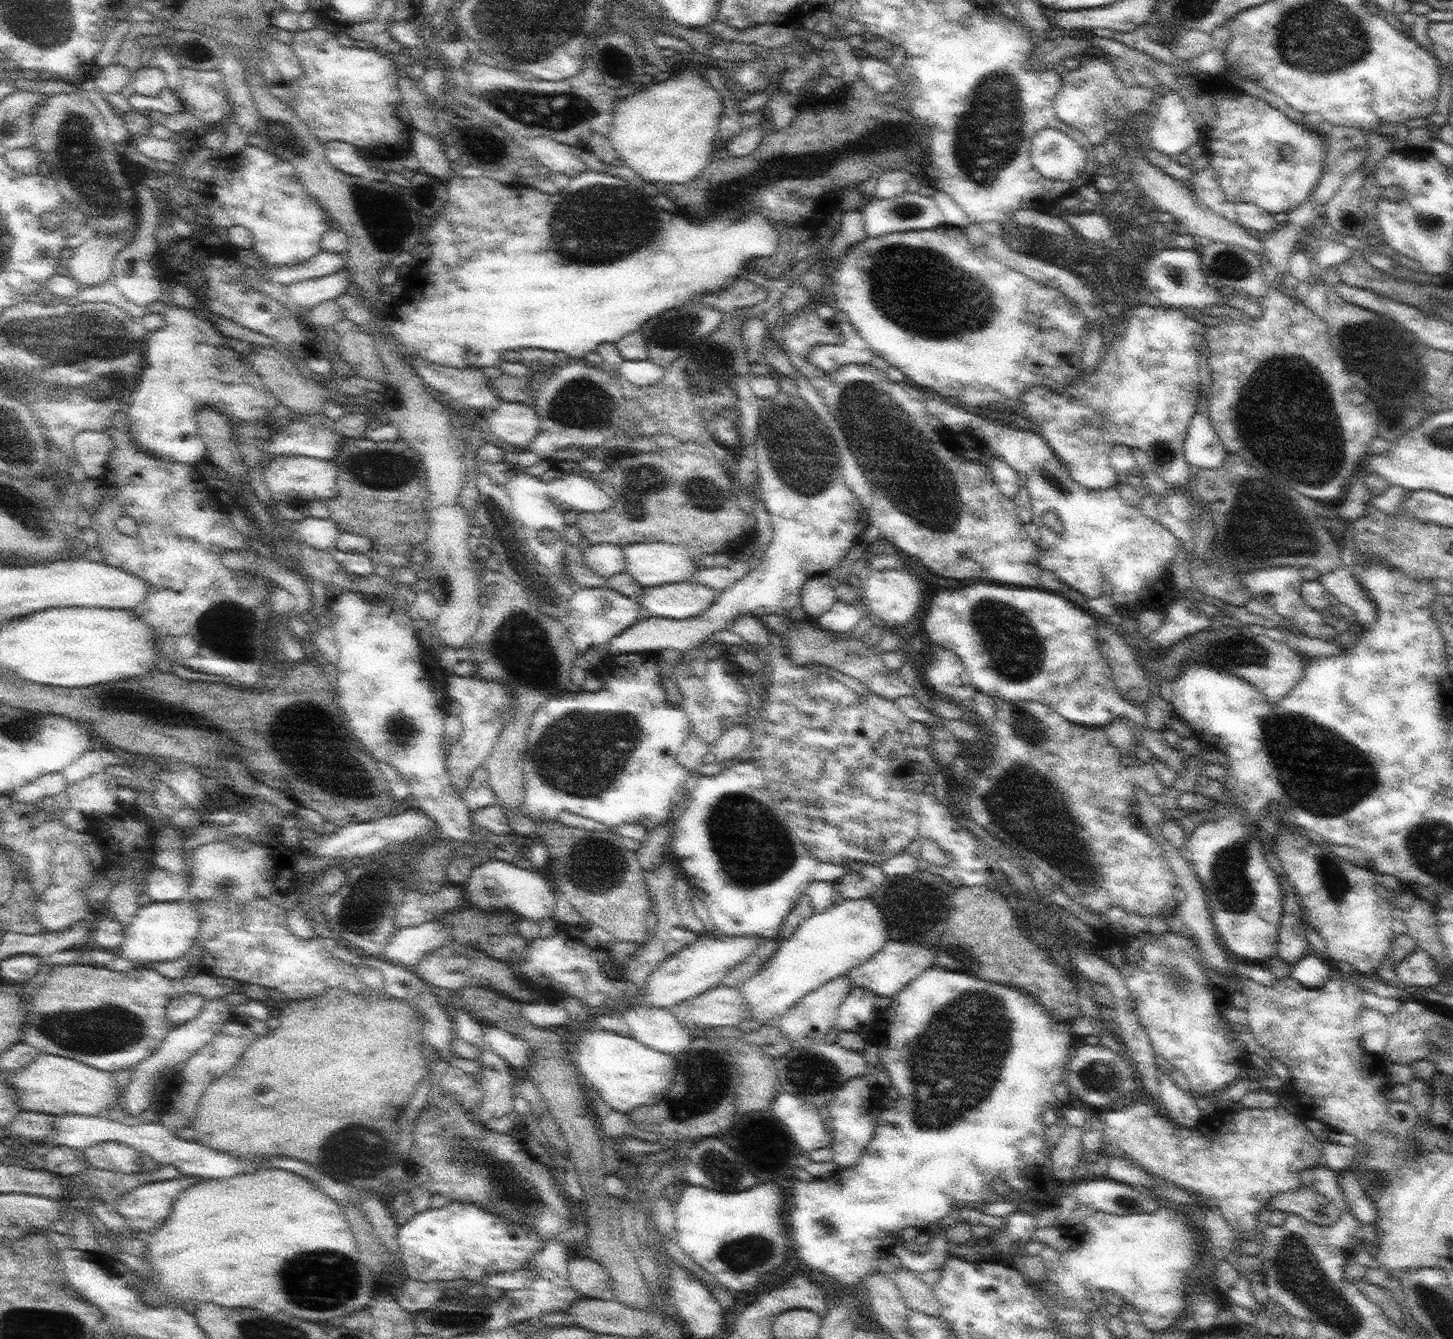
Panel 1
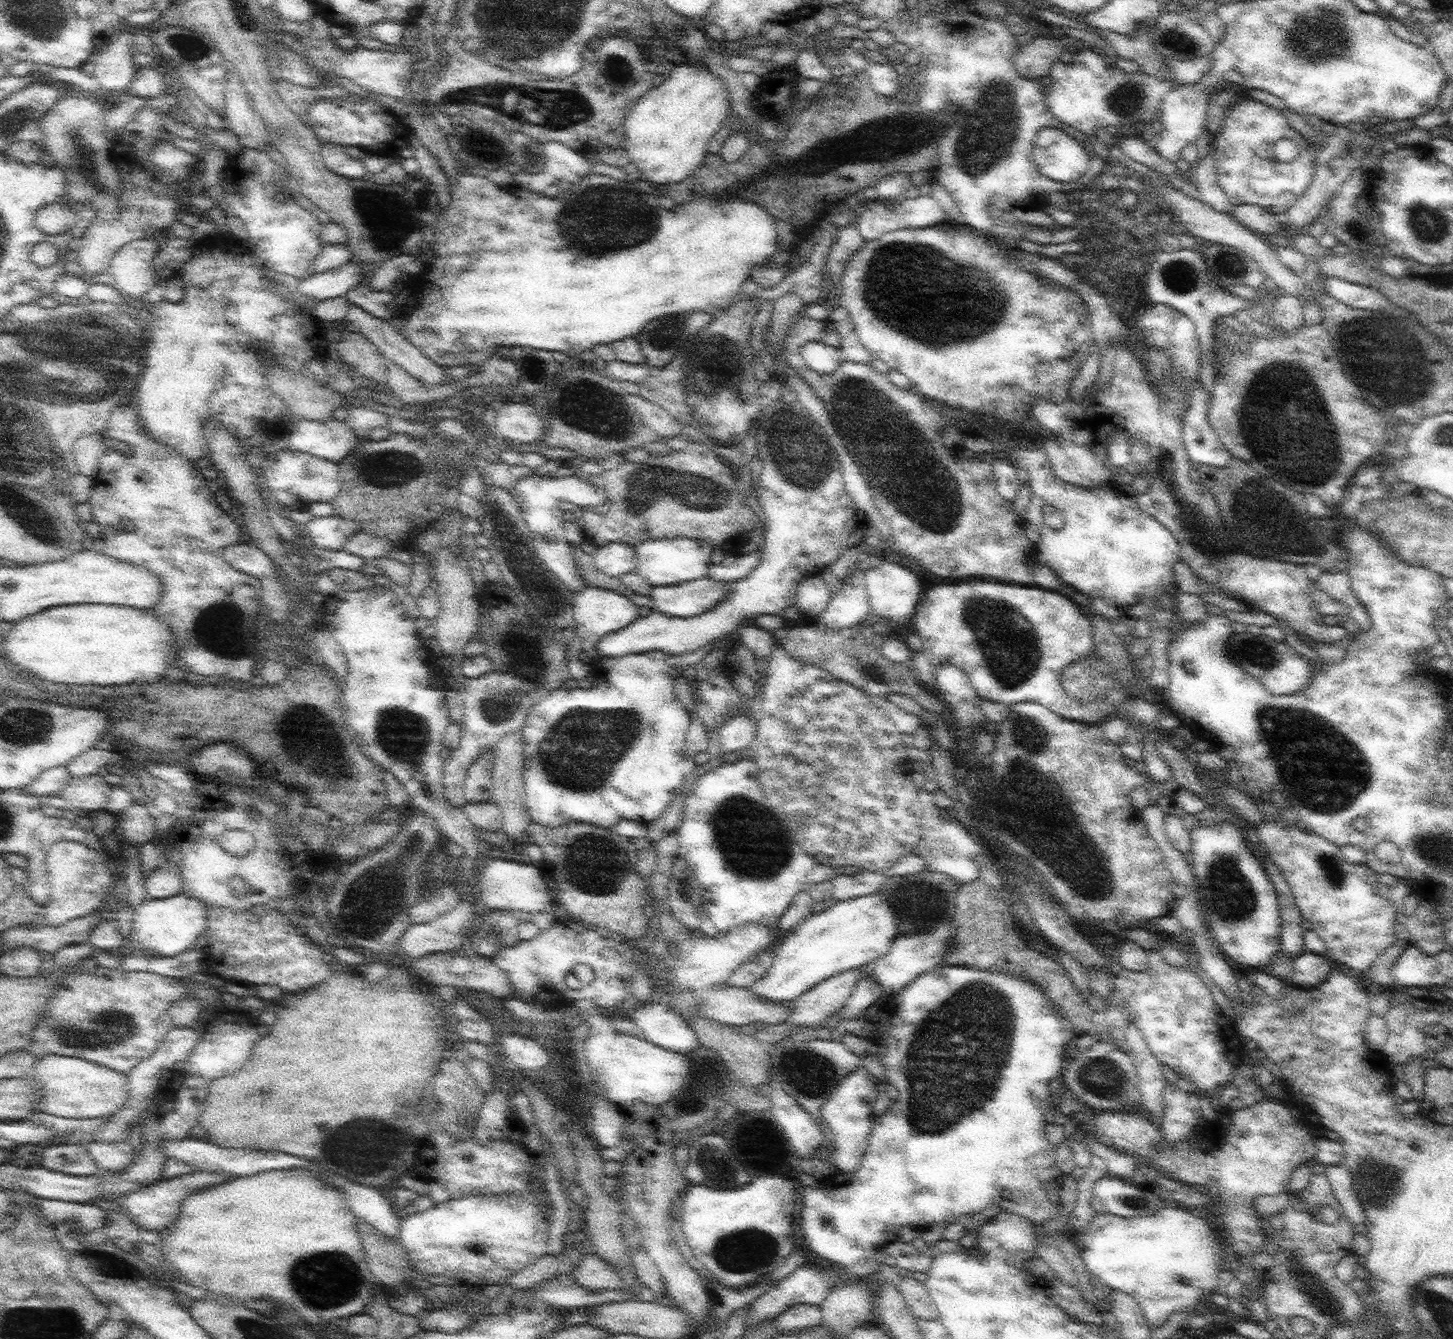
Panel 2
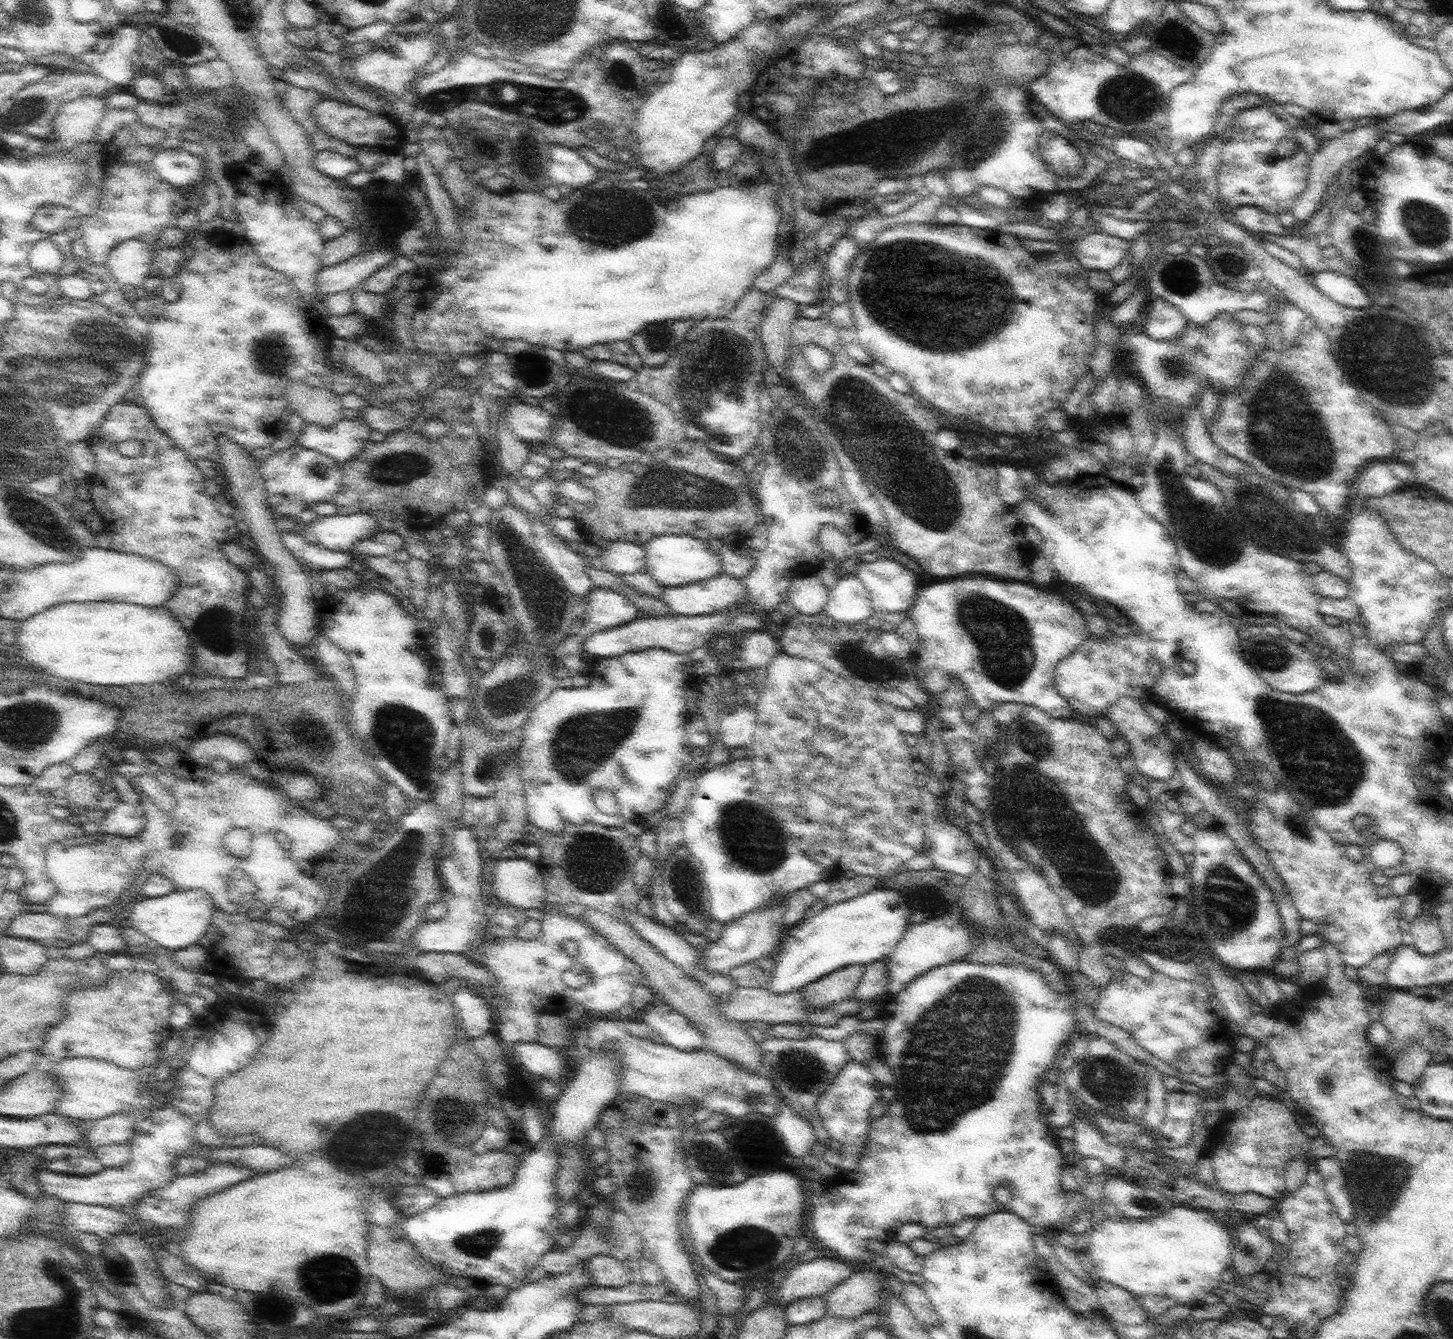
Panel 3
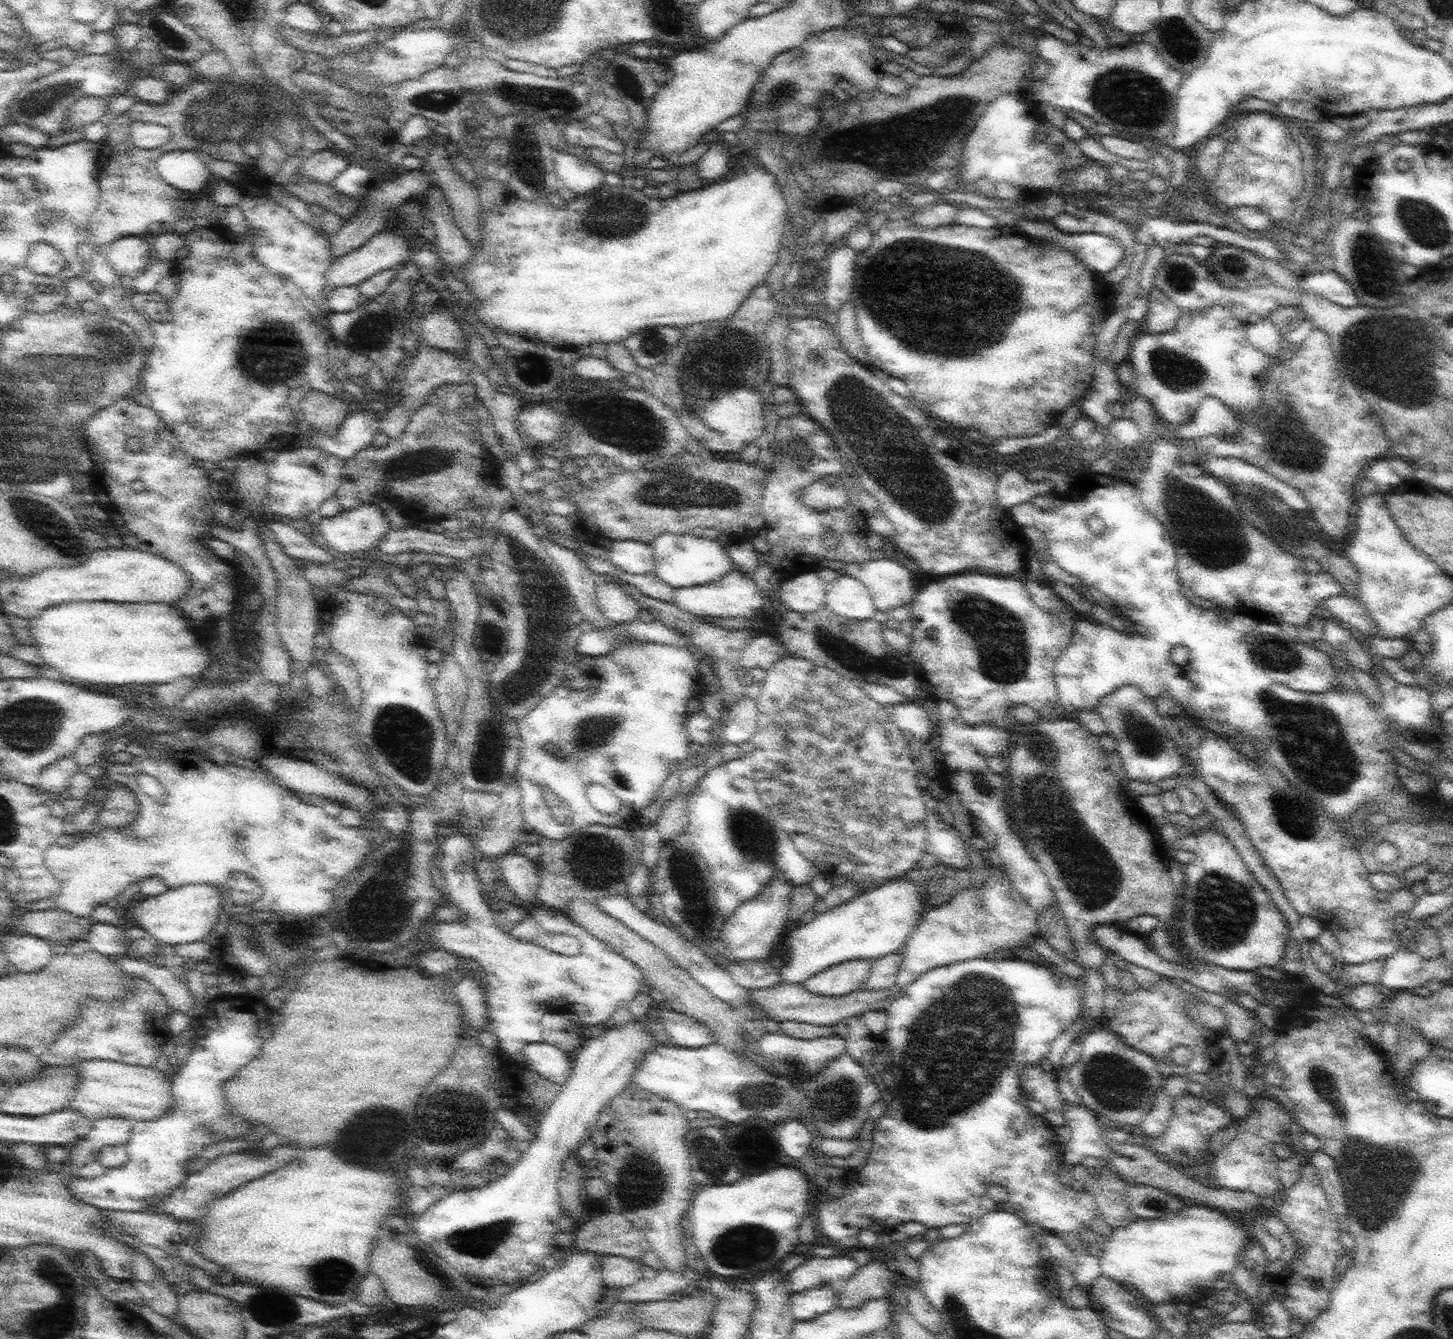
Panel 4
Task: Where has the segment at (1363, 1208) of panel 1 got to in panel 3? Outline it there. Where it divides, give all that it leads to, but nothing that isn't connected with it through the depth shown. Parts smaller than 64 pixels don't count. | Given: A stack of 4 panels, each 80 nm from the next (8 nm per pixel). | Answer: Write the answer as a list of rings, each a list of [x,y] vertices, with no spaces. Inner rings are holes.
[[[1336,1157],[1312,1158],[1317,1164],[1321,1177],[1324,1179],[1324,1186],[1330,1201],[1337,1209],[1340,1218],[1346,1222],[1353,1222],[1355,1217],[1352,1196],[1346,1186],[1346,1176],[1342,1165]]]

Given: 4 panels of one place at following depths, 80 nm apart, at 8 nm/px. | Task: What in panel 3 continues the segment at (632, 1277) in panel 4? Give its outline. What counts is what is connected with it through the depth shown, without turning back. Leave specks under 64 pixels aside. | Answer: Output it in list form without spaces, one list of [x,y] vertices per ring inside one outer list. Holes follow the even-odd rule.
[[[597,1254],[586,1262],[587,1269],[595,1280],[595,1286],[620,1288],[630,1283],[629,1266],[613,1256]]]

